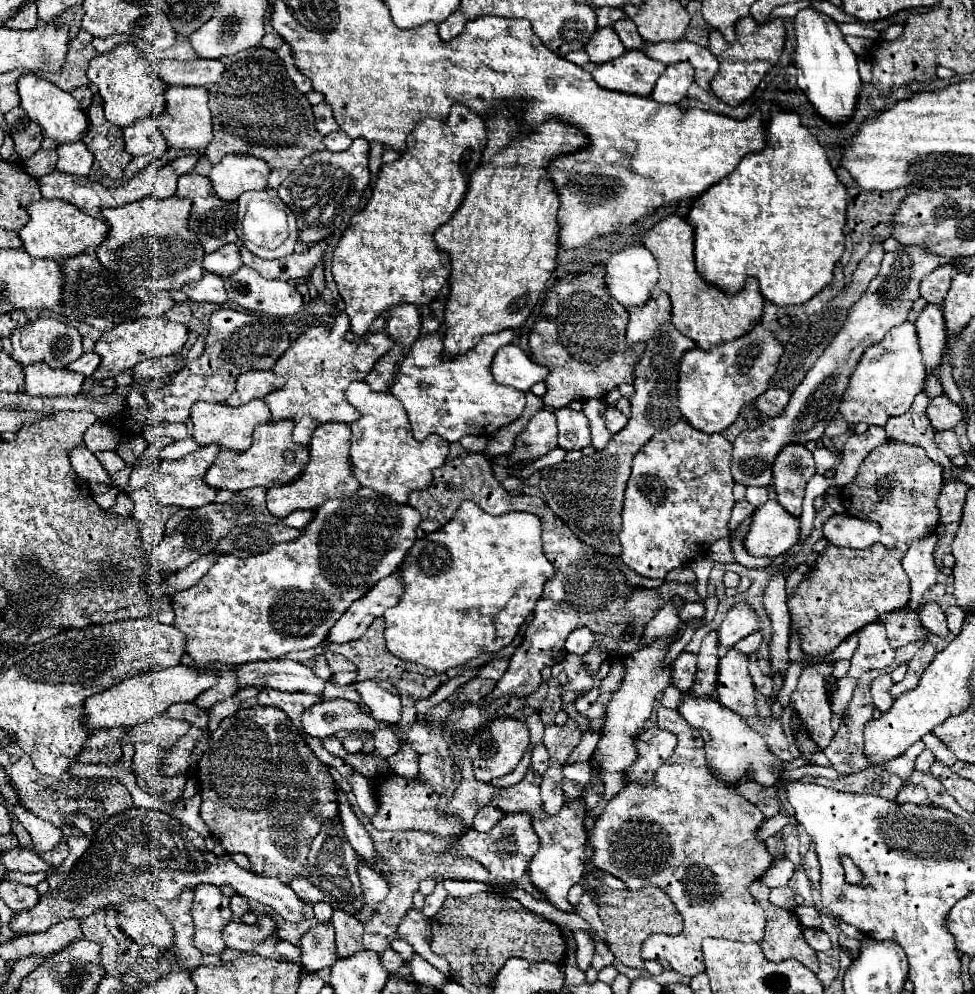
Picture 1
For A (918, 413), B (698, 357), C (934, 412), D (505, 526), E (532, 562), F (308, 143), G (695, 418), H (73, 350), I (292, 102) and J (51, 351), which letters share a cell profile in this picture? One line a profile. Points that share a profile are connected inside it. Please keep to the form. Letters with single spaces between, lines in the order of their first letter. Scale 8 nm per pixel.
A
B G
C
D E
F I
H J

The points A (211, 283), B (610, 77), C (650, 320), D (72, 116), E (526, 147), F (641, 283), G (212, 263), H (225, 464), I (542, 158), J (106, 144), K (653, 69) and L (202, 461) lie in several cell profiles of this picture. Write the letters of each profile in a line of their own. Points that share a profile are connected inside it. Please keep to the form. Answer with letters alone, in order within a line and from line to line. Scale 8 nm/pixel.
A
B K
C
D
E I
F
G
H
J
L

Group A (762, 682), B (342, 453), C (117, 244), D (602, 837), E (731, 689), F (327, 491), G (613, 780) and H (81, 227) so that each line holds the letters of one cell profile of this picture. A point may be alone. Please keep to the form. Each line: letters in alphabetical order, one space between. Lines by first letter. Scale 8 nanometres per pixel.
A
B F
C
D
E
G
H

